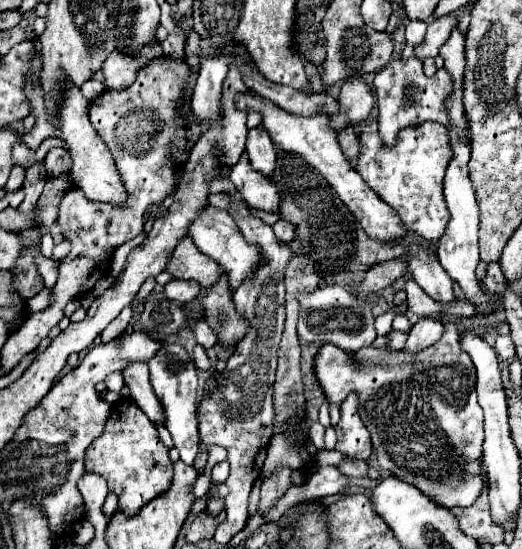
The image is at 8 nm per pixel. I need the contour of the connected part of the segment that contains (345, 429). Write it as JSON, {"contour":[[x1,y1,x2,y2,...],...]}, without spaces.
{"contour":[[351,392,341,404,341,420,337,422,335,430,337,430,335,450,357,460,369,458,371,438,363,420,359,418,359,396,355,392]]}

